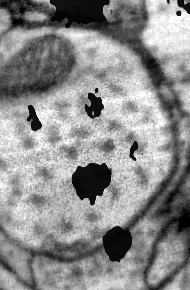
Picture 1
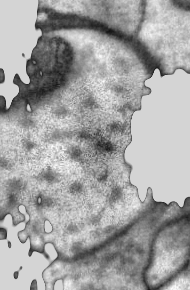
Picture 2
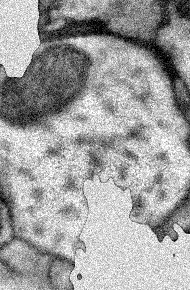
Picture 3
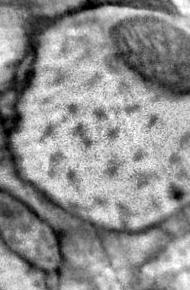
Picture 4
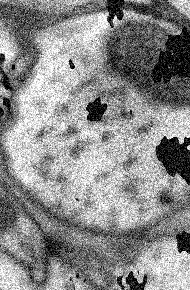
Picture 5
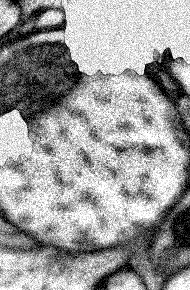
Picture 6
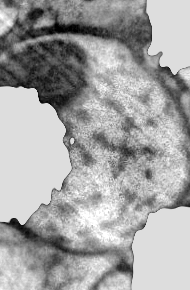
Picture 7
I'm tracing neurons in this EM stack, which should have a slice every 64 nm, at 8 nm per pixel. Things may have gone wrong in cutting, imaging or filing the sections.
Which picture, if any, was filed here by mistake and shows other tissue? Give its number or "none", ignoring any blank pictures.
none

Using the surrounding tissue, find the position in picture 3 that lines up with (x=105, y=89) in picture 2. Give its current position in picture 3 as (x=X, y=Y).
(x=123, y=96)

